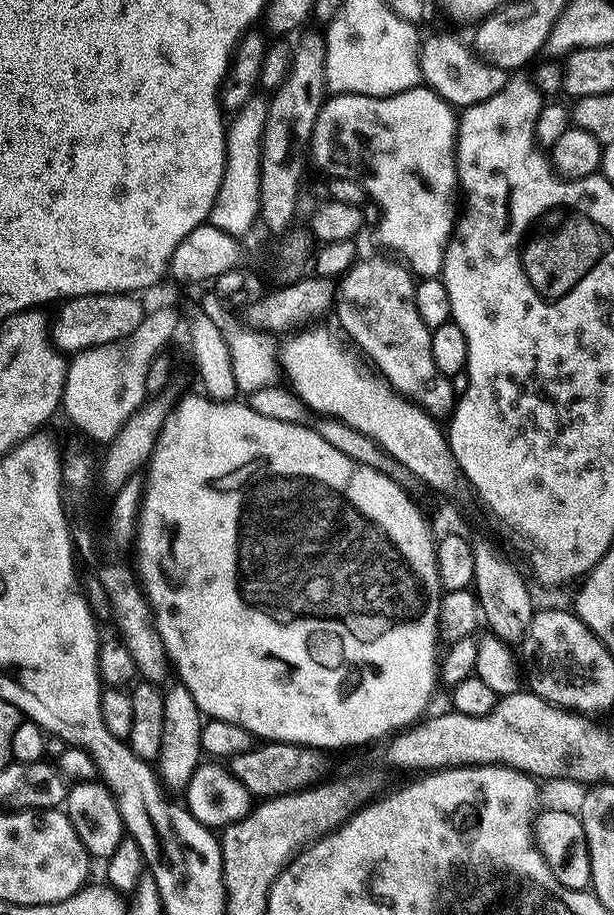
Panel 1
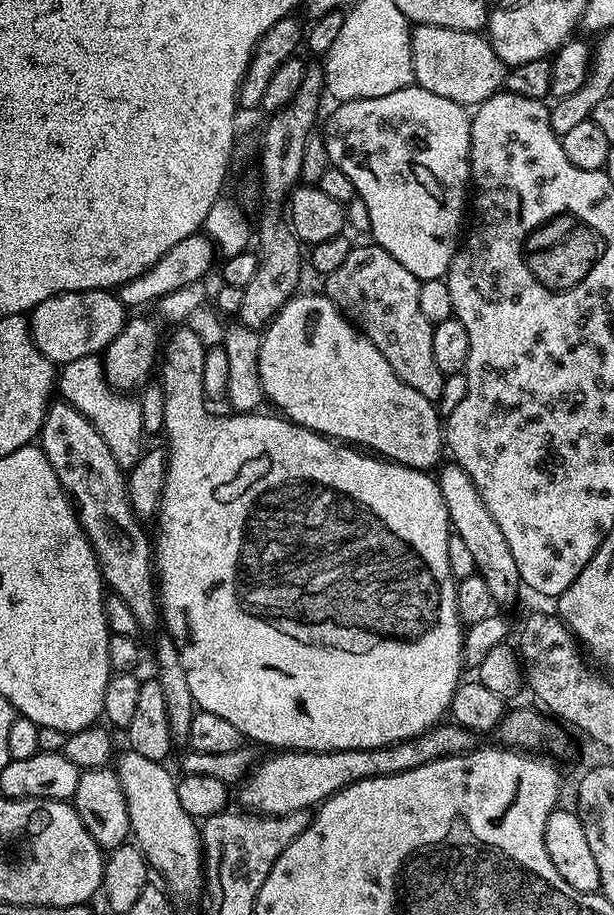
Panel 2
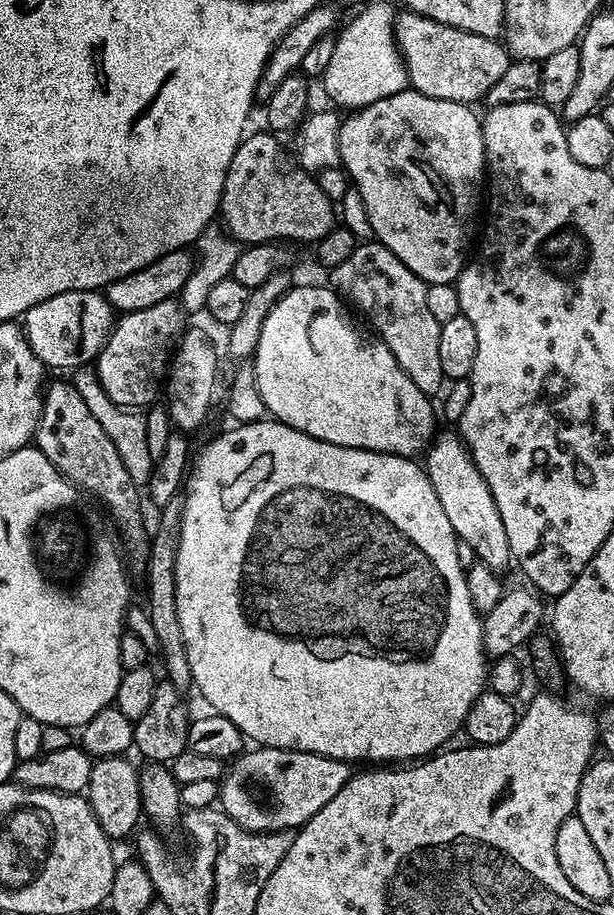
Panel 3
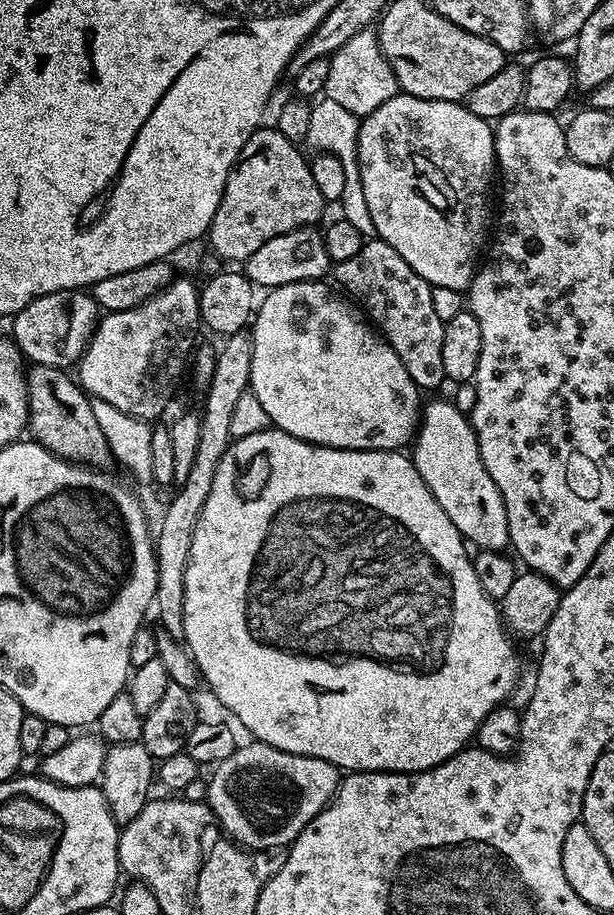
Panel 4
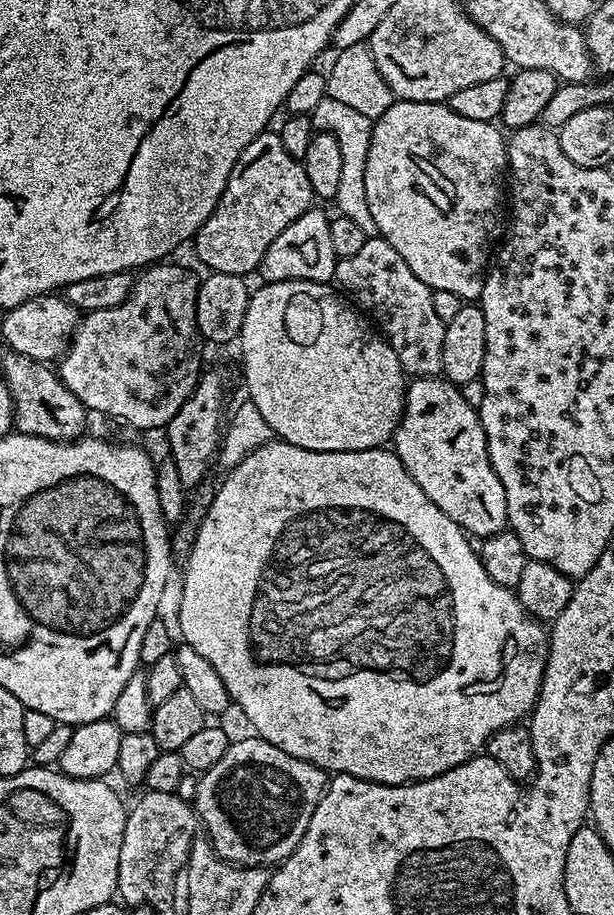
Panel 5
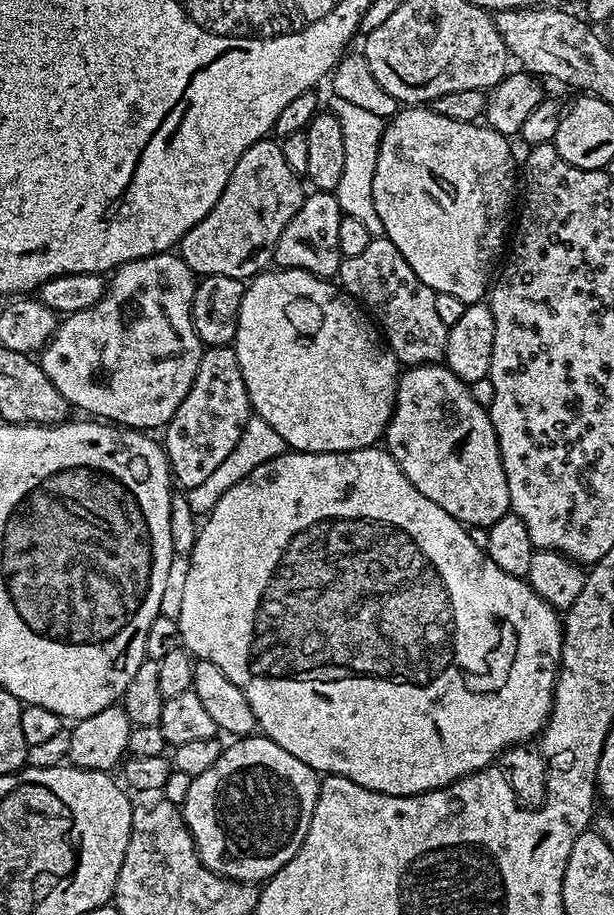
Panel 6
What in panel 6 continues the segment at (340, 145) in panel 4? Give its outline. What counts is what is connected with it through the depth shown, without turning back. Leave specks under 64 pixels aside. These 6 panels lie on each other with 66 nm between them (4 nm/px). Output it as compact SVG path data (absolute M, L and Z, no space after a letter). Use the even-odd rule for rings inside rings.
M332 96L330 115L338 118L338 126L342 126L342 143L344 143L344 168L340 182L334 191L343 215L358 219L366 226L373 238L384 233L382 220L374 207L373 180L374 166L378 162L378 146L382 142L382 134L386 123L385 117L373 114L355 104L346 102L343 98Z

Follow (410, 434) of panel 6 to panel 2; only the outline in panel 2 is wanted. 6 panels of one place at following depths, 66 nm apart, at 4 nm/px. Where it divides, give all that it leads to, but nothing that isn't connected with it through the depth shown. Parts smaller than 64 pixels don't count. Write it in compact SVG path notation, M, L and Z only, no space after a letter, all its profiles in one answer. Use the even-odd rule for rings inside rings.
M455 462L446 464L439 469L438 483L448 507L451 531L466 542L476 563L476 572L486 582L486 586L489 586L496 604L501 607L508 606L514 603L519 592L522 592L521 576L518 574L514 554L511 553L510 546L507 545L493 515L486 508L486 502L482 502L470 474L466 474L466 470L462 470Z

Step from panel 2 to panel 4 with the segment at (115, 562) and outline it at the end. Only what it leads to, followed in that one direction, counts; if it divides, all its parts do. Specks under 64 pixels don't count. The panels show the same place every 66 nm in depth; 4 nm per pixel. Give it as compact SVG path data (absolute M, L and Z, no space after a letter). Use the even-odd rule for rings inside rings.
M32 364L28 377L28 427L27 435L58 458L73 464L83 464L97 470L107 469L113 463L112 451L102 429L94 419L92 400L87 392L72 380L67 371L54 366Z

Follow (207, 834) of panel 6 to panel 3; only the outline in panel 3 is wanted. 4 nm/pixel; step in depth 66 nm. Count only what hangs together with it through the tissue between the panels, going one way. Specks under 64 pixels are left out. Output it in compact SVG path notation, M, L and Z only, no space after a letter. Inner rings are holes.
M253 747L227 765L219 781L219 807L247 832L287 832L298 830L354 774L349 761L319 756L313 752L296 752L292 748Z

